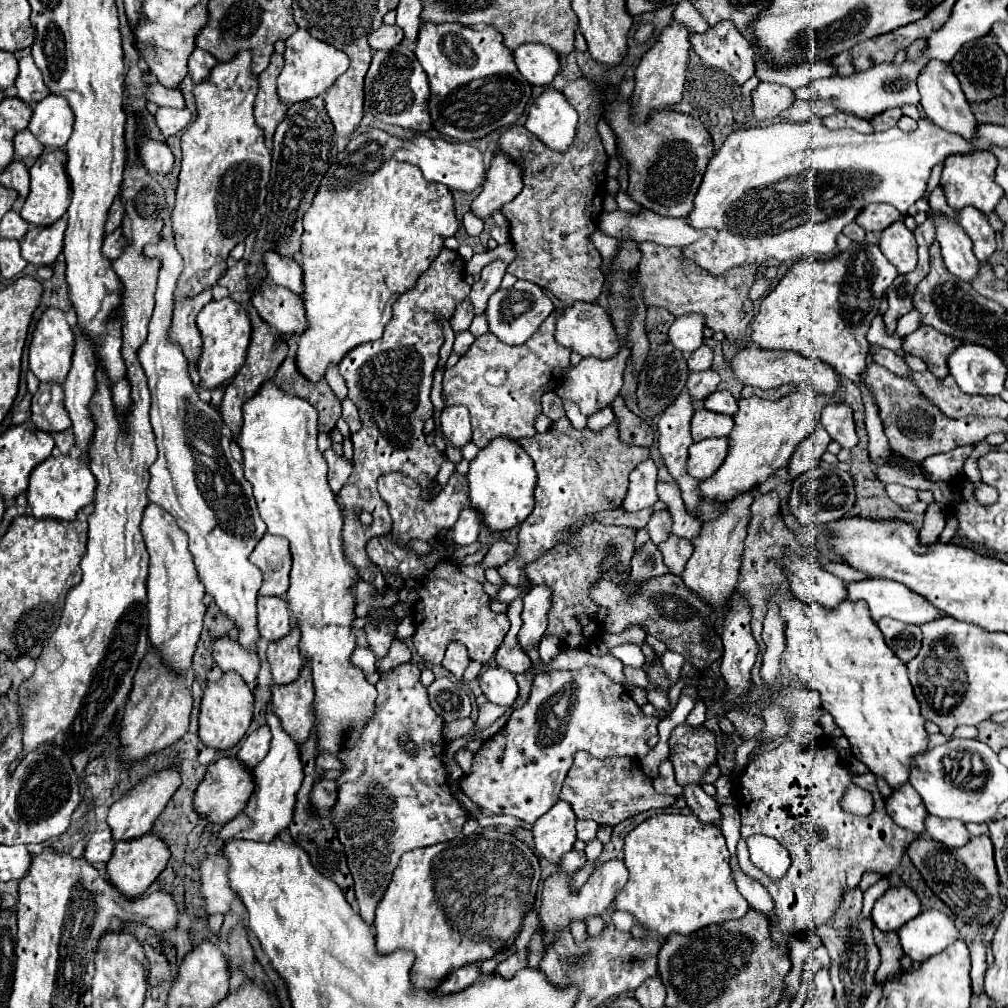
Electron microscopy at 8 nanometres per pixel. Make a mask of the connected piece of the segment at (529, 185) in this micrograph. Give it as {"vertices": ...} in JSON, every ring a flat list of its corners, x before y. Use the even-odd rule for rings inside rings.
{"vertices":[[578,78,564,88,564,94,578,112,576,138,564,154,548,150,544,142,520,124,514,124,500,134,498,150,522,168,524,180,518,198,506,204,502,212,510,220,510,236,518,254,508,272,538,284,552,292,562,304,570,306,572,302,596,302,604,286,600,252,590,236,596,232,598,218,604,212,608,156,596,130,602,114,602,96,594,90,594,84,586,78],[542,182,550,182,548,188]]}

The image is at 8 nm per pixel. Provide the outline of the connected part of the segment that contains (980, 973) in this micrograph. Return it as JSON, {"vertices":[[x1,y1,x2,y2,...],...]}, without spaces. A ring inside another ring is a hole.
{"vertices":[[980,940,970,944,972,954,972,996,978,998,984,992,984,972,986,972,986,946]]}

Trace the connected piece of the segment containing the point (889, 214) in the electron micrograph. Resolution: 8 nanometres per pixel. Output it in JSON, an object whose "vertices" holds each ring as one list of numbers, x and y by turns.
{"vertices":[[872,204,860,210,860,214,856,216,856,224,860,224,866,232,882,232,892,222,898,222,902,218,904,216,890,204]]}

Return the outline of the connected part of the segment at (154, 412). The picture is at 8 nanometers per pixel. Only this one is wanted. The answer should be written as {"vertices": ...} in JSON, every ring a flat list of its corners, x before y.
{"vertices":[[162,232,158,242,144,246,144,256,160,260,156,308,148,326,148,338,138,350,138,360,152,394,150,422,158,446,158,458,150,466,148,500,172,514,188,534,198,576,206,592,238,628,238,642,244,648,258,646,256,596,262,586,262,574,248,556,266,534,266,524,256,510,252,486,244,478,242,464,232,456,232,434,226,430,222,414,210,402,200,400,190,380,184,352,178,342,170,340,174,290,182,272,182,258,174,248,172,234]]}

